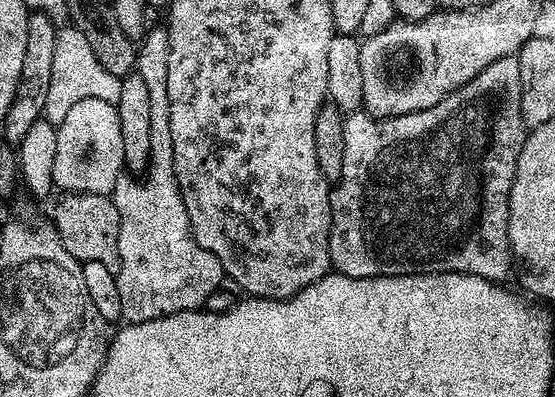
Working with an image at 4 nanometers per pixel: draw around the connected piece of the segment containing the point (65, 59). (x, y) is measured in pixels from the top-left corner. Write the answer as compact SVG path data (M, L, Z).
M74 27L58 28L57 37L51 42L53 58L49 61L49 77L45 86L44 120L59 126L67 116L67 111L82 99L103 99L116 105L121 94L121 78L116 77L95 57L83 31Z

